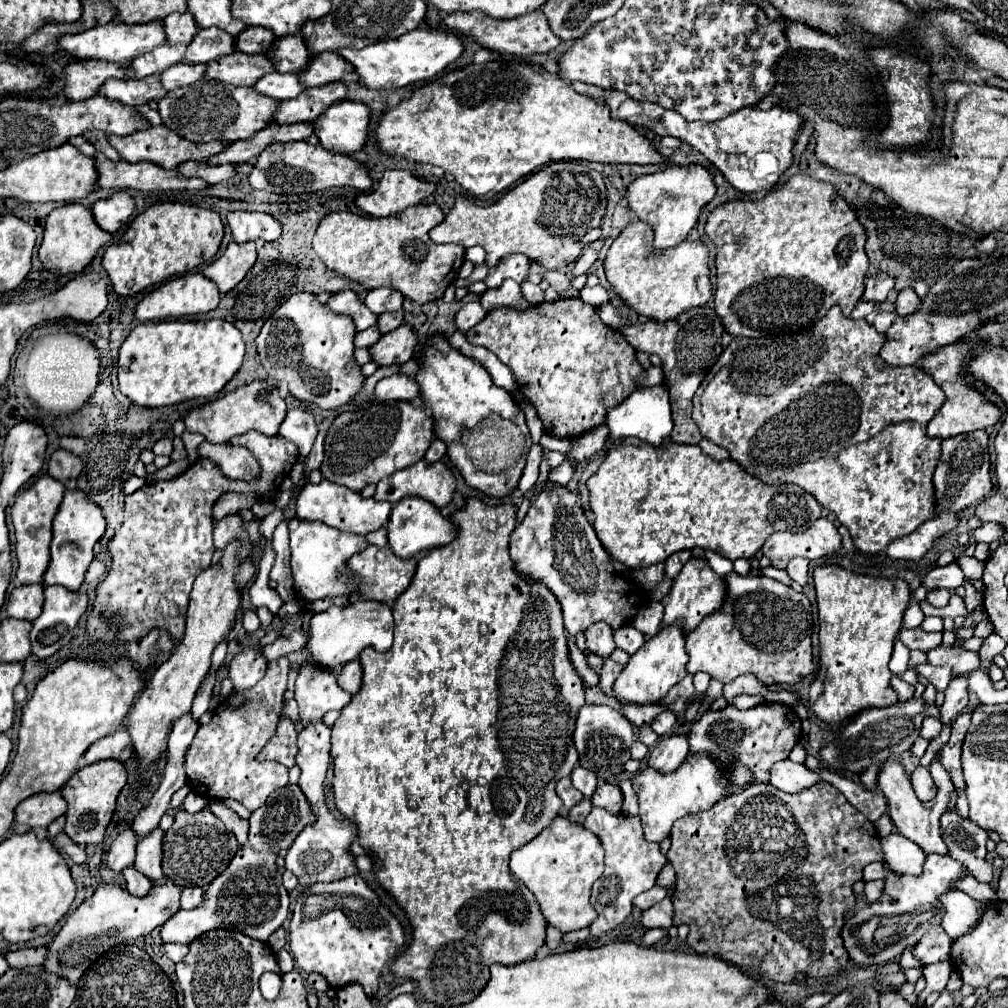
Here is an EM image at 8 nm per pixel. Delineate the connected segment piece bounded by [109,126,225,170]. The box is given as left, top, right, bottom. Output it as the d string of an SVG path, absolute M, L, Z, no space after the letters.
M151 126L147 130L133 132L129 136L109 136L109 142L121 154L123 160L127 160L127 162L153 162L153 164L157 164L165 170L177 168L179 164L183 164L187 160L205 162L205 160L209 160L209 156L215 156L225 148L225 142L219 142L219 140L205 142L205 144L189 142L189 140L177 136L173 130L169 130L165 126Z

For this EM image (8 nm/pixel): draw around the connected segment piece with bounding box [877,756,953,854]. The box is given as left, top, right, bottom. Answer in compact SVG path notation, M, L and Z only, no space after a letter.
M939 756L933 758L929 772L935 778L935 784L939 788L935 800L929 800L929 802L919 802L917 800L917 796L915 796L915 792L911 788L909 776L905 774L905 770L903 770L903 766L899 762L885 762L881 772L879 772L879 782L877 784L879 784L881 792L887 798L889 816L891 816L893 824L897 826L899 834L903 834L905 838L913 840L925 854L947 854L947 844L941 838L941 822L939 820L941 820L941 814L945 812L945 806L947 806L947 800L949 800L949 792L953 792L953 784L949 780L949 774L939 764Z

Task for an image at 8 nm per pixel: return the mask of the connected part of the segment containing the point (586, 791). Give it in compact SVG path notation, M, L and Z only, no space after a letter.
M575 766L573 774L571 774L571 780L573 780L573 786L585 796L585 798L591 798L591 794L595 792L597 788L597 776L581 766Z

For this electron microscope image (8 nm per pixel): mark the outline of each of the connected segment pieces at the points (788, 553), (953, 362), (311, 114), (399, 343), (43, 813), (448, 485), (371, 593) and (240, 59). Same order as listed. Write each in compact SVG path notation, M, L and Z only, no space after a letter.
M819 518L811 528L801 534L791 532L775 532L763 544L763 556L771 560L771 566L785 568L791 558L803 556L807 560L817 560L839 550L841 534L835 524L827 518Z
M959 342L959 344L951 344L951 346L945 346L941 350L937 350L935 354L931 356L925 356L921 358L919 366L943 388L947 400L945 404L941 406L941 410L935 414L935 418L929 422L929 428L927 428L927 434L929 436L935 436L935 438L949 438L949 436L957 436L957 434L967 434L967 432L973 432L973 430L979 430L979 428L991 428L999 422L1001 418L1001 410L989 402L975 386L971 386L967 382L967 378L963 376L961 368L963 368L963 360L965 356L969 354L969 344L965 342Z
M333 82L317 88L307 88L301 96L285 100L277 106L275 122L277 124L295 124L295 122L313 122L329 104L337 104L347 98L347 86L343 82Z
M403 324L401 328L395 328L389 334L383 334L377 344L371 346L373 362L379 366L389 364L405 364L417 346L417 334L409 324Z
M41 792L29 796L15 808L15 822L27 824L31 830L47 828L53 820L57 820L65 812L67 812L67 802L61 796L61 792L53 794Z
M419 460L417 464L413 464L409 468L403 468L401 472L395 472L393 476L381 480L377 484L377 490L375 490L373 498L375 500L387 500L387 502L395 504L405 496L421 496L421 498L433 502L437 508L445 508L451 502L453 492L455 492L455 476L445 462L439 460L439 462L429 464L427 460Z
M369 546L365 552L355 554L347 564L361 578L361 582L359 582L359 598L379 600L379 602L397 600L397 596L401 596L407 590L407 586L411 584L411 578L413 578L415 568L417 568L415 558L397 558L391 552L389 546L385 546L385 548Z
M229 54L221 56L207 66L207 78L221 80L233 86L253 86L261 76L275 72L273 64L269 64L269 58L265 54Z

